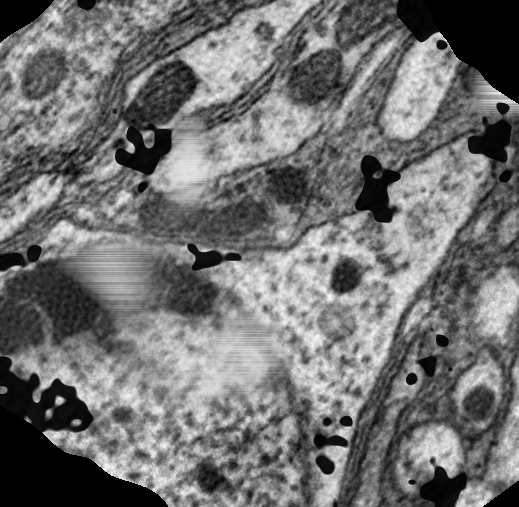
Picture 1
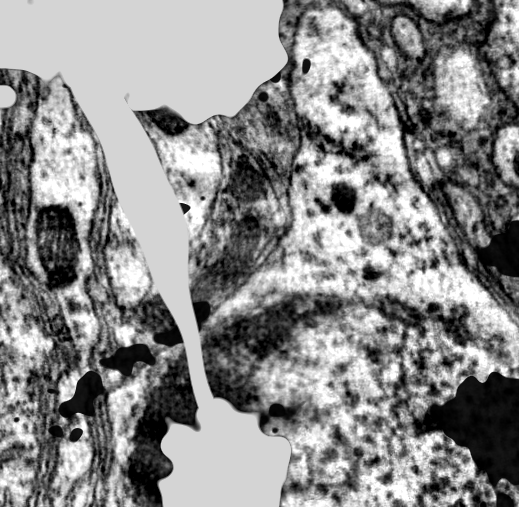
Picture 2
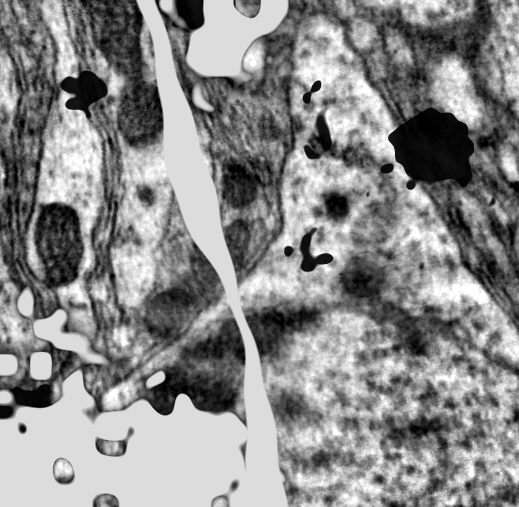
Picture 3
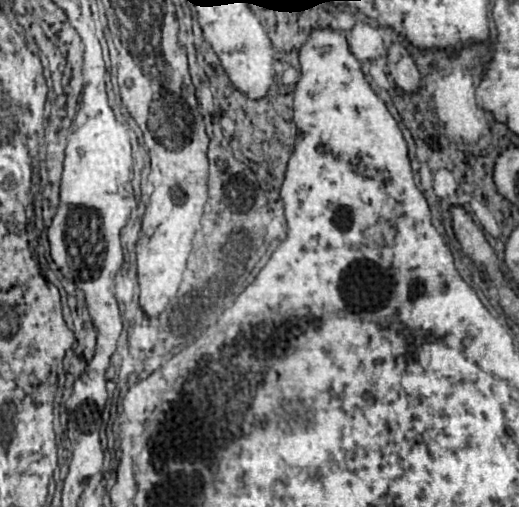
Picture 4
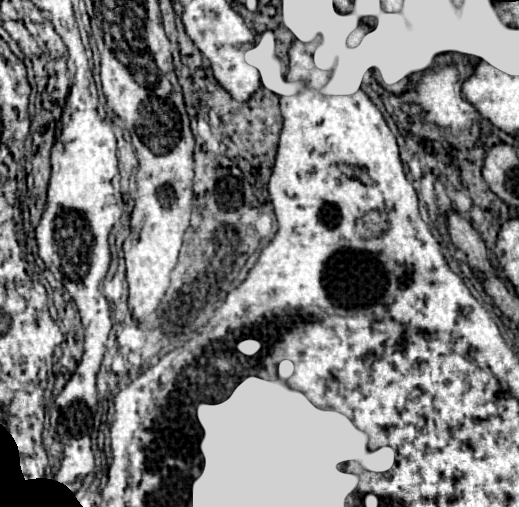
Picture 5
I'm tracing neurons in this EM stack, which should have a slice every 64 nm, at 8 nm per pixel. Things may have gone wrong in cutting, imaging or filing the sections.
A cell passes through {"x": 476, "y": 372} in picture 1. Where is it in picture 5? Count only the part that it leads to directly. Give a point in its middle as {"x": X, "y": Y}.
{"x": 510, "y": 176}

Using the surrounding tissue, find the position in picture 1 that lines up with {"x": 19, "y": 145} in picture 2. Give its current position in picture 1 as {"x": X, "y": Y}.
{"x": 222, "y": 9}

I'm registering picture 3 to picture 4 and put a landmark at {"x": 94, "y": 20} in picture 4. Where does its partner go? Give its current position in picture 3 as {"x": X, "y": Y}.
{"x": 67, "y": 21}

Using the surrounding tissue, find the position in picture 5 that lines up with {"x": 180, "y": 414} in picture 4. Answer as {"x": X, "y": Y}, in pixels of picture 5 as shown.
{"x": 171, "y": 412}

